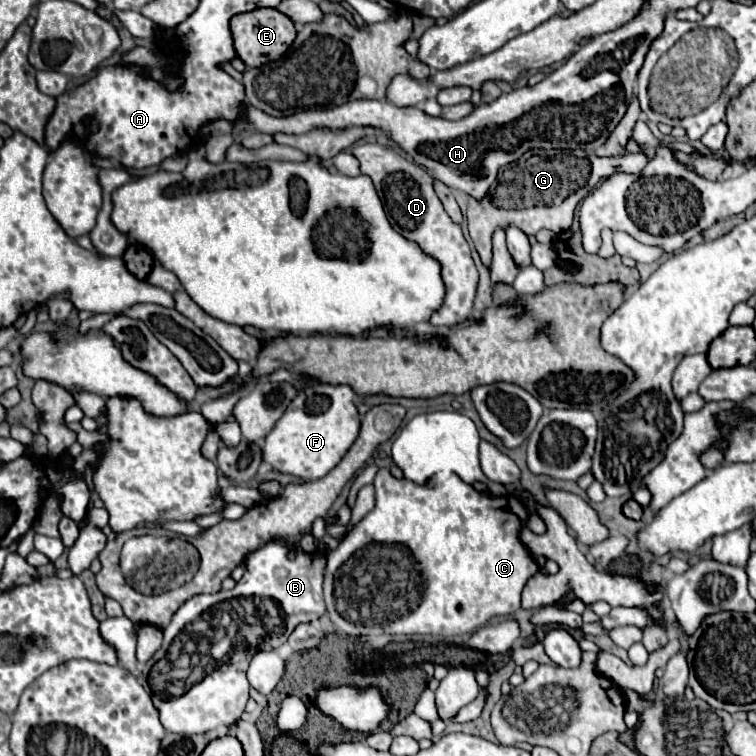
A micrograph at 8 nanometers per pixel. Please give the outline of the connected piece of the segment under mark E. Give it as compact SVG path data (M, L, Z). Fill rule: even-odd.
M259 7L259 9L247 11L247 13L235 15L231 19L231 35L233 35L233 45L237 51L237 57L245 65L257 67L267 61L275 61L289 49L289 45L295 39L295 27L293 27L293 21L289 21L289 17L285 17L281 11Z

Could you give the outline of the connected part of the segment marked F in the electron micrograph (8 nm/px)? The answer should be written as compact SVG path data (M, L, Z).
M278 369L268 376L270 381L288 382L297 389L295 399L289 403L283 417L273 425L265 437L263 461L275 471L299 477L303 481L315 481L325 477L347 453L357 439L361 421L353 403L355 393L347 385L301 385L292 372Z

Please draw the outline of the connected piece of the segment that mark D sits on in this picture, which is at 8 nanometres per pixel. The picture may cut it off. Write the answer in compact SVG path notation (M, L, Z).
M363 143L353 147L351 155L357 157L361 173L373 179L373 185L383 201L385 213L393 229L397 229L397 233L401 233L403 237L417 241L421 249L425 249L425 253L441 261L441 275L445 277L445 285L449 285L449 293L445 295L445 305L433 315L431 323L455 327L465 321L475 321L477 315L473 311L473 301L479 283L479 273L471 259L471 249L463 237L461 227L451 221L451 217L445 213L439 197L433 191L433 177L421 165L407 161L393 147L387 145Z

